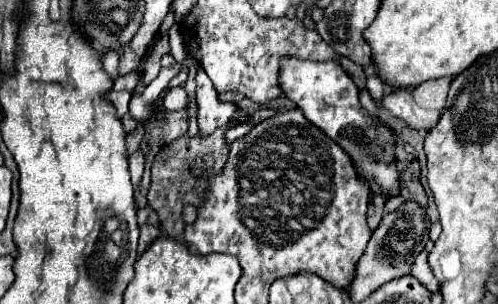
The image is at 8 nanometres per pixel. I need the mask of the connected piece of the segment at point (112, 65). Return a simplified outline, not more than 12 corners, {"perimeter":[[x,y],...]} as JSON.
{"perimeter":[[118,50],[103,57],[104,70],[112,79],[119,76]]}

